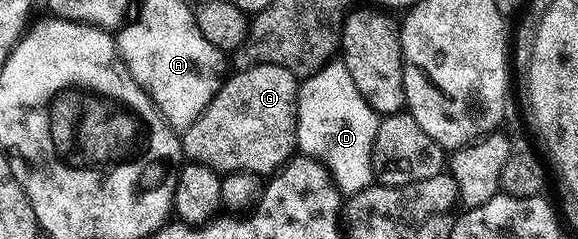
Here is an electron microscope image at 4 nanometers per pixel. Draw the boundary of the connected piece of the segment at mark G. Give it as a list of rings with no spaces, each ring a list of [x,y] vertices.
[[[252,65],[232,74],[210,99],[206,111],[182,133],[182,153],[189,162],[210,167],[218,174],[259,173],[271,175],[293,156],[296,149],[296,95],[298,79],[286,67]]]

